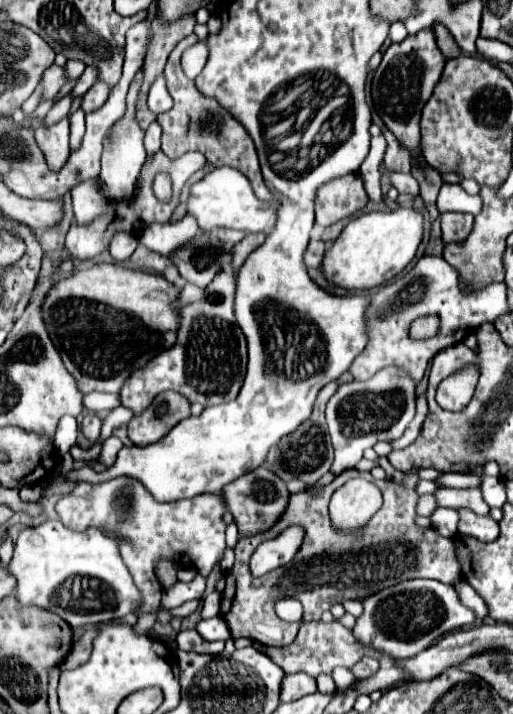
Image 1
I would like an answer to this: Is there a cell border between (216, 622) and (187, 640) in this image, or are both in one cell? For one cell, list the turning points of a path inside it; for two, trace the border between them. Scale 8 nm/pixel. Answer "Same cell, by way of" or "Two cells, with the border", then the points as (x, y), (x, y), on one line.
Two cells, with the border (196, 628), (196, 632), (199, 633), (199, 635), (201, 635), (201, 637), (203, 637), (205, 641), (223, 640), (225, 642)

